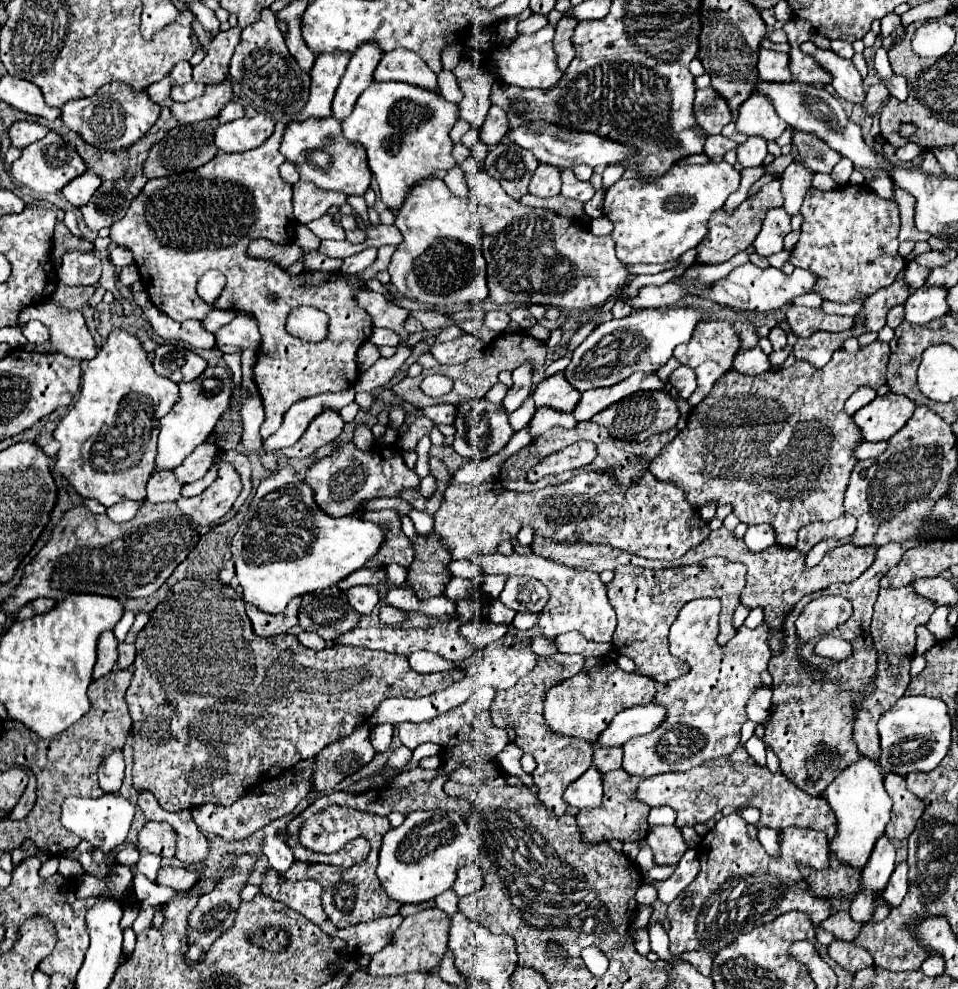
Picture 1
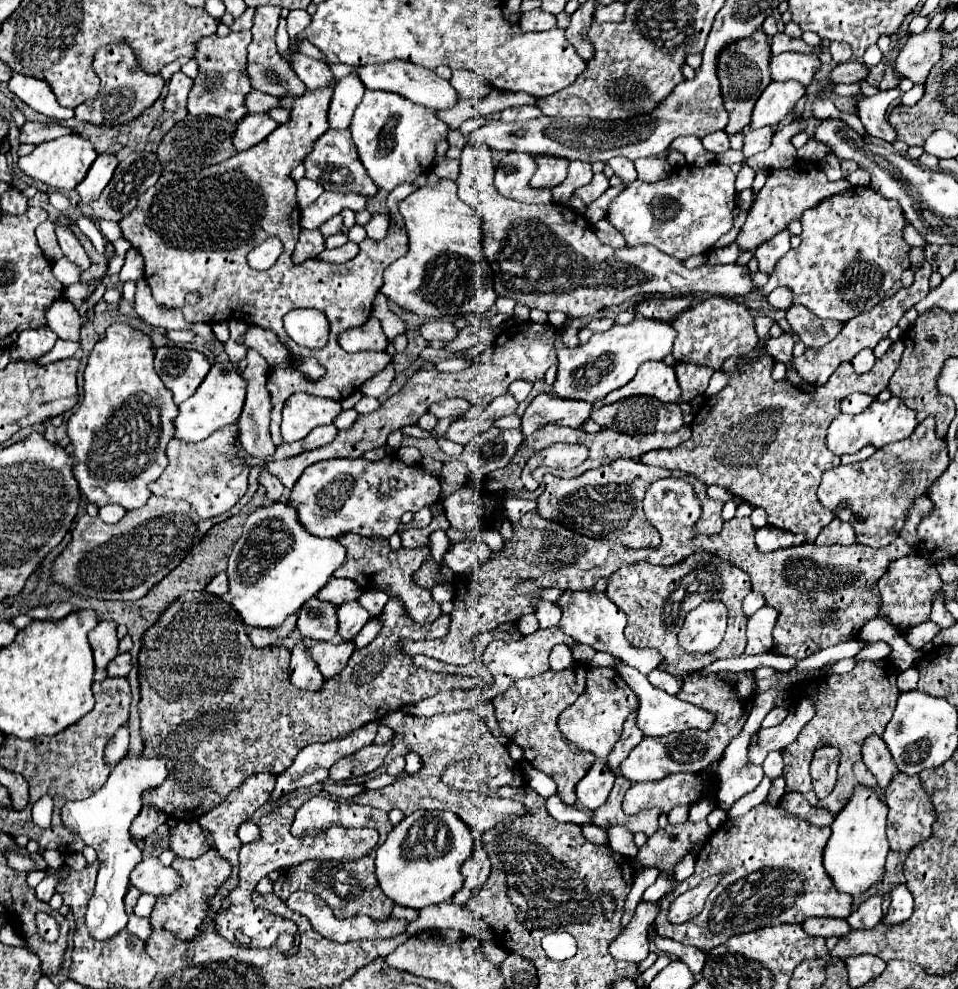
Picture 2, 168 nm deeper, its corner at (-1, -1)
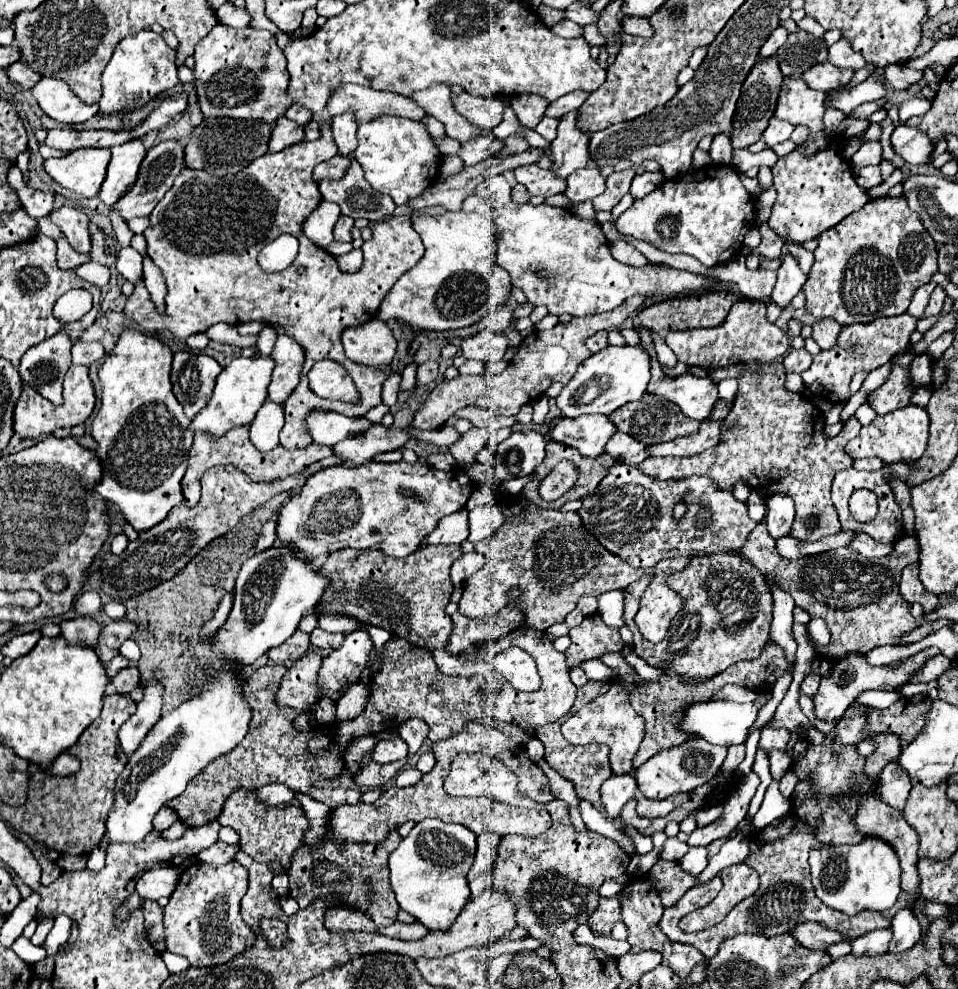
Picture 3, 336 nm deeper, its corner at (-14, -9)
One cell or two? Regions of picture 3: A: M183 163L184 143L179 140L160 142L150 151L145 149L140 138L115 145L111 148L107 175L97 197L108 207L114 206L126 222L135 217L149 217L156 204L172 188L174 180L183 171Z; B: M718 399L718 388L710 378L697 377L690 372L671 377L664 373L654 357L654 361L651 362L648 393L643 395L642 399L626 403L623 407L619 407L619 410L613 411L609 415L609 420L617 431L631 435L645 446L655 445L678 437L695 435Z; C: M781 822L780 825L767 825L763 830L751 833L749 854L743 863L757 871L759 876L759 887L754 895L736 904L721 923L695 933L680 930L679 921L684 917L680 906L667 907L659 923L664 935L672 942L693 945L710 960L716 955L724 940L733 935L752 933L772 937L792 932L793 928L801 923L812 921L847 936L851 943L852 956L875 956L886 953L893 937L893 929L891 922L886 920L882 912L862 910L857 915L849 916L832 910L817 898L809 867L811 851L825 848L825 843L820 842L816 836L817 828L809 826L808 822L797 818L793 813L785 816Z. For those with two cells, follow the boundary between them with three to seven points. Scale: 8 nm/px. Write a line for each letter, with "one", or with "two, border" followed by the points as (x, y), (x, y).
A: two, border (147, 151), (139, 164), (135, 180), (127, 191), (112, 205)
B: two, border (647, 394), (651, 393), (670, 400), (688, 417), (697, 419), (700, 422)
C: two, border (890, 926), (869, 930), (849, 940)

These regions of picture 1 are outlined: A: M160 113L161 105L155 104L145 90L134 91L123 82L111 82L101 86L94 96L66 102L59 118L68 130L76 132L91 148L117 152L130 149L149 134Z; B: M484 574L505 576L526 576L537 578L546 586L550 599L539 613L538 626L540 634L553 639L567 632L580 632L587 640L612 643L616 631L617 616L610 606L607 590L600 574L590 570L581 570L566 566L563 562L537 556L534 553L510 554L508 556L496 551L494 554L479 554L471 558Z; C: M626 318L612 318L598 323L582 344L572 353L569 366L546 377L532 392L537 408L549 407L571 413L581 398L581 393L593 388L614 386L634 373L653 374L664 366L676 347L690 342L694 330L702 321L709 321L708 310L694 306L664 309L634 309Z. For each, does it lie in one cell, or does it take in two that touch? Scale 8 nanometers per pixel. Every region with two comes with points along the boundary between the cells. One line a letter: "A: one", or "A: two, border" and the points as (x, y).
A: one
B: one
C: two, border (563, 371), (564, 377), (580, 393)

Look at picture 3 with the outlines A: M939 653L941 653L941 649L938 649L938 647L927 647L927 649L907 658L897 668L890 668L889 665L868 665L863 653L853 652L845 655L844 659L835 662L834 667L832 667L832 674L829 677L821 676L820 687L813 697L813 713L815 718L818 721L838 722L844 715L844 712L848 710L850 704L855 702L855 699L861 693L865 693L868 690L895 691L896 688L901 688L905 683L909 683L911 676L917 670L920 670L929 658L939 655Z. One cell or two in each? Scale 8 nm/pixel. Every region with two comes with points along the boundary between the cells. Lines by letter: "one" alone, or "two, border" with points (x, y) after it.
A: one

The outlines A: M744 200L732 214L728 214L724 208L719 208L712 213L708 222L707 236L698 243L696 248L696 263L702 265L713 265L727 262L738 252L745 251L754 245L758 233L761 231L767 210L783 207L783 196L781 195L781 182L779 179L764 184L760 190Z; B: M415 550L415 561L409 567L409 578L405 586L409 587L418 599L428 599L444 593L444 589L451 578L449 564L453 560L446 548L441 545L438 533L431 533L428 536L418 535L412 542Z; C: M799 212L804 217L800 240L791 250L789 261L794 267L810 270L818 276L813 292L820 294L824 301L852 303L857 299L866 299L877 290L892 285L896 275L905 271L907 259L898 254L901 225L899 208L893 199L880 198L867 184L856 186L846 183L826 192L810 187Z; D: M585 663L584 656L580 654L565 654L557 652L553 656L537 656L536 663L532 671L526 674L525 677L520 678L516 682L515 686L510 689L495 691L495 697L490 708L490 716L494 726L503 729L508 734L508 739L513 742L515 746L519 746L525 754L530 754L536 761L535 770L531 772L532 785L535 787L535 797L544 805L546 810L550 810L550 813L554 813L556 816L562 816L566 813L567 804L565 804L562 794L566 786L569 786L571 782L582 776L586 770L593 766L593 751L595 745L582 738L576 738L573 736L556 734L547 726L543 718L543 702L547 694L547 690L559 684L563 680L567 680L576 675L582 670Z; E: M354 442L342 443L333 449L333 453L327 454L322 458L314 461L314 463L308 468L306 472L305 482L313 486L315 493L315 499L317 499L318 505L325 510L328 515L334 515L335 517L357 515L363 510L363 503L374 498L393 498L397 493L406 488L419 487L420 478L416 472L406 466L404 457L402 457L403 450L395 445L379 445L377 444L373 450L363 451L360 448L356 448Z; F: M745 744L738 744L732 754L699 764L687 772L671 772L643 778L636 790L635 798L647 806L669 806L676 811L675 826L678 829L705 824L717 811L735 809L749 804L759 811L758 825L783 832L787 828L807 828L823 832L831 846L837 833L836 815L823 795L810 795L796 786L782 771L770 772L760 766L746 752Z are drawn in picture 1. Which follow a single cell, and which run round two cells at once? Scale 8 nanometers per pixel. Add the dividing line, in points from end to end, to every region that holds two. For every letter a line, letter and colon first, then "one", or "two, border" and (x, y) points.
A: one
B: one
C: one
D: one
E: one
F: one

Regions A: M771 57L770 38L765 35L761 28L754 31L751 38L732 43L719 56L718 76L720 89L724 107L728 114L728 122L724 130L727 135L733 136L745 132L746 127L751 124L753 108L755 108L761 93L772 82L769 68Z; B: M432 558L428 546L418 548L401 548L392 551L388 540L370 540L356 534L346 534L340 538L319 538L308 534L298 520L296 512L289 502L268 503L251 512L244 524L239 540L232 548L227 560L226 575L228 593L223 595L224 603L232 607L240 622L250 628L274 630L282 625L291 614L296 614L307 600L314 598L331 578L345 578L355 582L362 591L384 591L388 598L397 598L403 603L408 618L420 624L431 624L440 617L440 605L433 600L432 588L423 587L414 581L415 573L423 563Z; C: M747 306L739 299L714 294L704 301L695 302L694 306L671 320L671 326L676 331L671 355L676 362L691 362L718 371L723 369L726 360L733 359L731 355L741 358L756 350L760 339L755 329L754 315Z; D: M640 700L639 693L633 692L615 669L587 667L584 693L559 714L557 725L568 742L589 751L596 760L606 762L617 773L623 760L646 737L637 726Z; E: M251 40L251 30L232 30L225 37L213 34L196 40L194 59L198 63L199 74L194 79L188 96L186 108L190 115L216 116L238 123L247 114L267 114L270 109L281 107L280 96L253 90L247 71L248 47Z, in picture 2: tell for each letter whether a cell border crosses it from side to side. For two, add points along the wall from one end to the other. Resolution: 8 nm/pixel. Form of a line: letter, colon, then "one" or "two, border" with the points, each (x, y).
A: one
B: two, border (338, 538), (338, 542), (345, 552), (345, 558), (332, 573), (332, 577)
C: one
D: two, border (636, 709), (625, 719), (622, 733), (605, 759), (606, 761)
E: two, border (252, 90), (245, 97), (248, 113)

